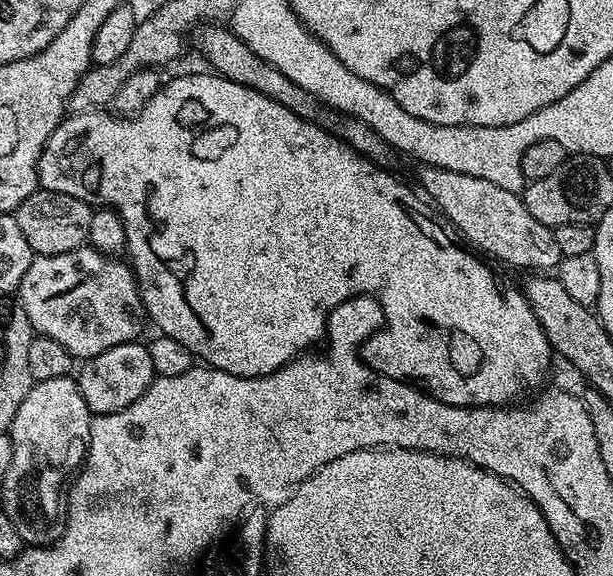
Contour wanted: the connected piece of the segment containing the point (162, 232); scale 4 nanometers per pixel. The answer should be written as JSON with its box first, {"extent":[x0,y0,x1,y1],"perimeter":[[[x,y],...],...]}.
{"extent":[39,74,553,407],"perimeter":[[[206,74],[168,78],[159,92],[149,97],[137,115],[120,117],[96,109],[80,111],[64,118],[49,137],[47,147],[39,158],[39,187],[42,190],[65,193],[69,197],[83,199],[96,208],[111,208],[119,215],[127,238],[125,255],[139,284],[143,310],[146,318],[155,322],[155,331],[160,336],[179,341],[196,360],[219,371],[241,377],[268,375],[314,348],[311,346],[322,335],[324,338],[331,310],[341,305],[341,301],[354,295],[371,295],[381,305],[384,324],[365,340],[361,358],[363,364],[378,375],[406,381],[426,391],[437,401],[458,407],[511,405],[518,400],[515,399],[518,395],[531,390],[534,392],[540,386],[538,383],[553,360],[551,342],[545,337],[533,309],[527,303],[526,294],[520,288],[518,291],[515,287],[502,287],[498,277],[482,263],[484,260],[466,246],[458,247],[455,244],[456,236],[444,226],[440,216],[401,180],[394,179],[390,170],[372,163],[363,155],[356,155],[355,150],[341,142],[334,133],[285,109],[277,100],[265,97],[245,85],[237,85],[237,81],[229,81],[224,75]]]}

